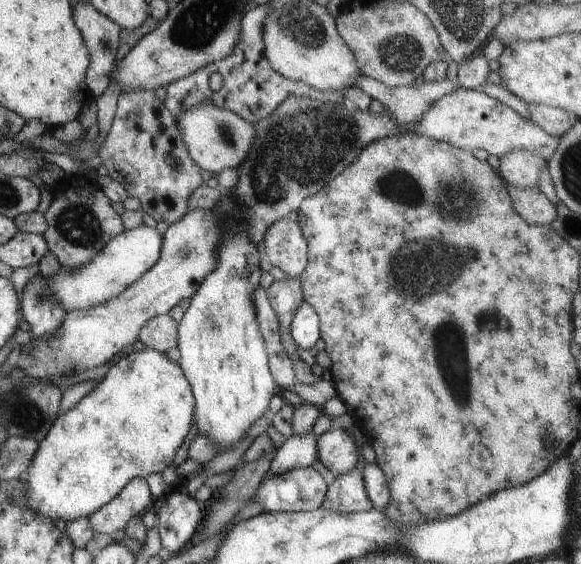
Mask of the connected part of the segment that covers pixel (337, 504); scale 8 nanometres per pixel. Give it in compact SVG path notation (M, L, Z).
M358 445L359 462L349 472L344 472L335 477L328 485L323 501L323 508L331 510L335 514L357 514L367 512L374 507L371 502L365 484L363 484L363 466L366 461L361 453L363 445Z

